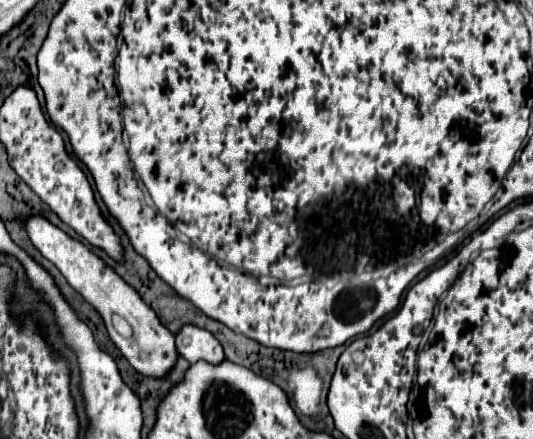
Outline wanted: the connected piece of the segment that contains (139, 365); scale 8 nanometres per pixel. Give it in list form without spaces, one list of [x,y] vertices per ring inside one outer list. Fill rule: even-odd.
[[[30,217],[30,221],[26,221],[26,233],[28,233],[32,245],[48,261],[52,261],[60,269],[60,273],[66,277],[66,281],[102,315],[110,339],[114,341],[114,345],[122,351],[122,355],[130,361],[130,365],[138,373],[152,375],[152,377],[164,377],[174,367],[176,357],[178,357],[178,351],[174,347],[174,335],[158,321],[154,309],[150,309],[142,301],[142,297],[138,297],[138,293],[134,293],[134,289],[130,289],[130,285],[126,285],[126,281],[122,281],[122,277],[118,277],[118,273],[112,267],[108,267],[84,243],[72,239],[62,229],[52,225],[46,217]],[[112,313],[124,317],[130,323],[130,327],[134,331],[132,337],[122,337],[114,329]]]

